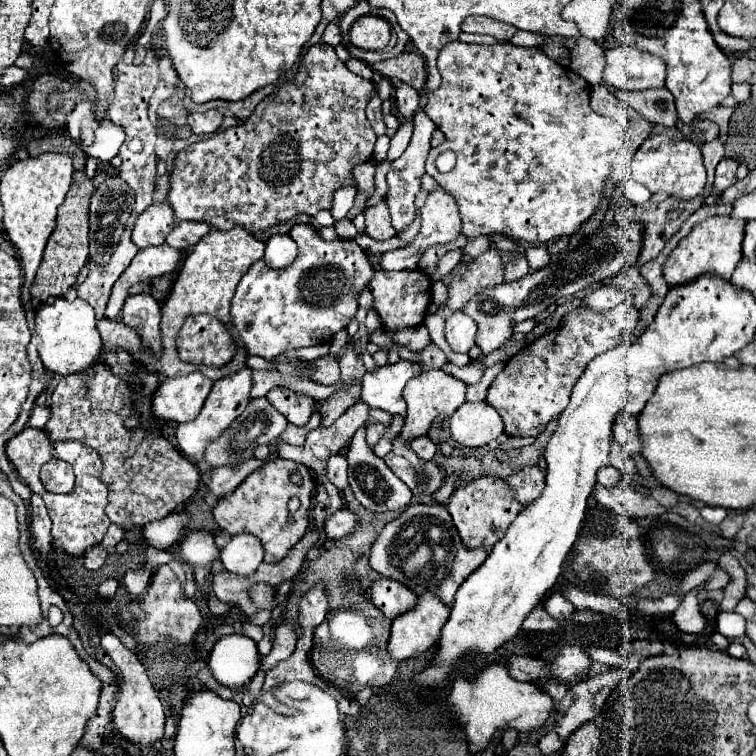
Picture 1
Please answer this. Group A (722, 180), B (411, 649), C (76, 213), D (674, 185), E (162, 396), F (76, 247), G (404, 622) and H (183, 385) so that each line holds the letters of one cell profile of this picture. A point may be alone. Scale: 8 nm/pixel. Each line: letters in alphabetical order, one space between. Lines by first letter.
A
B G
C F
D
E H

